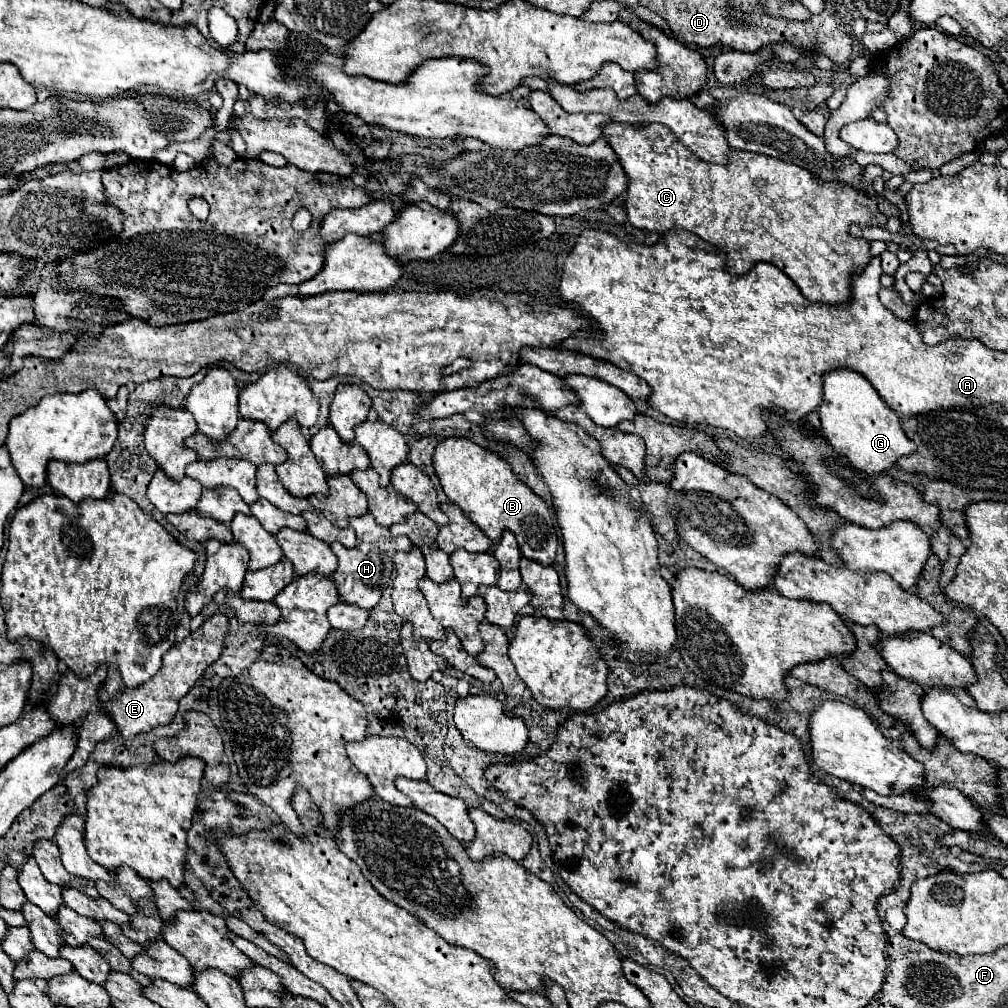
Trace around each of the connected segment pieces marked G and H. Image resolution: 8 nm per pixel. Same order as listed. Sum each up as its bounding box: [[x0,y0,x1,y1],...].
[[819,369,915,477],[331,543,393,611]]

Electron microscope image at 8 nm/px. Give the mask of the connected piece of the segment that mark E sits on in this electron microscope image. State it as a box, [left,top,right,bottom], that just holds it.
[99,613,229,737]

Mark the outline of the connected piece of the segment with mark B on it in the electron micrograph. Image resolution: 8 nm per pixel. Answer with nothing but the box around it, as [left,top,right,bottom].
[433,437,557,565]

